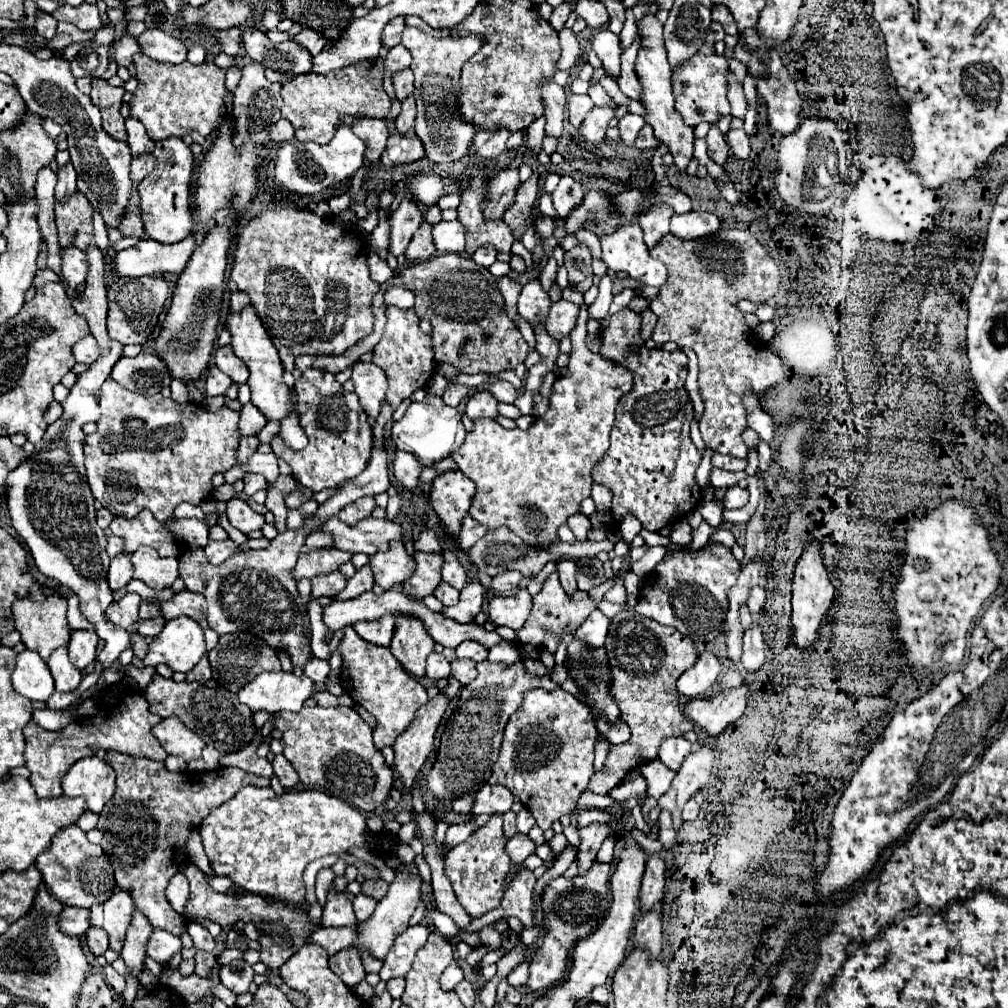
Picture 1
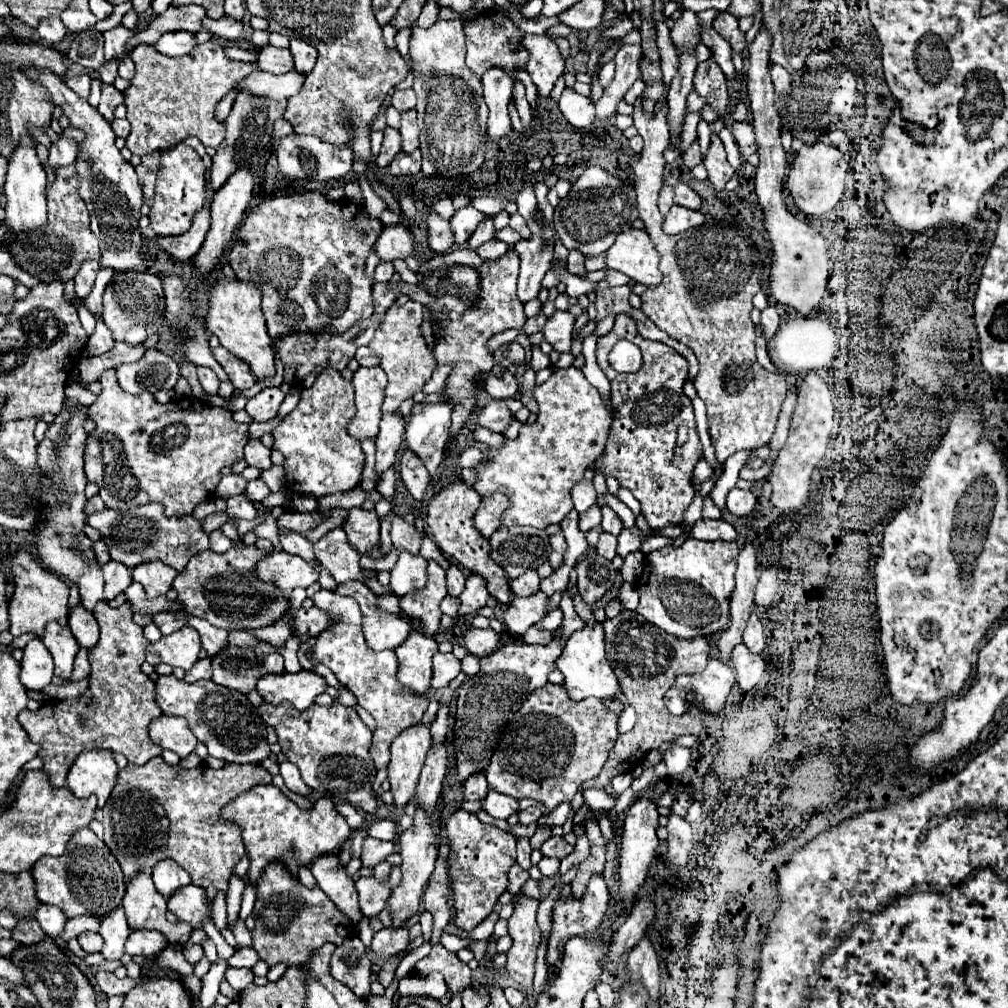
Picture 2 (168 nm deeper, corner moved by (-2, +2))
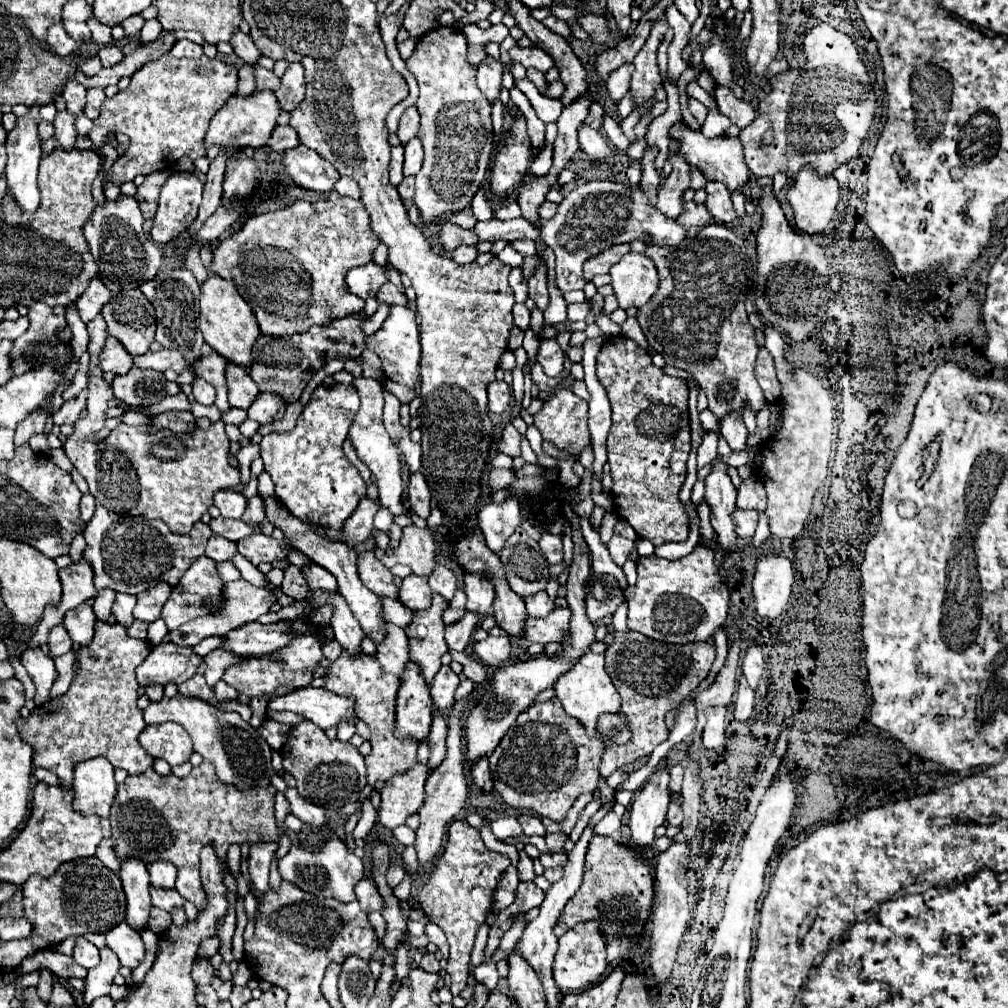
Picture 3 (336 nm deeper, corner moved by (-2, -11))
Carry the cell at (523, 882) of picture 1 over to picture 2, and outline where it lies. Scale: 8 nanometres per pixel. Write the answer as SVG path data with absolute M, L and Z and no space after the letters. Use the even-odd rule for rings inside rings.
M518 895L514 899L514 915L508 921L510 937L514 945L508 951L508 975L522 987L532 987L536 949L542 941L542 931L536 923L538 901L528 895Z

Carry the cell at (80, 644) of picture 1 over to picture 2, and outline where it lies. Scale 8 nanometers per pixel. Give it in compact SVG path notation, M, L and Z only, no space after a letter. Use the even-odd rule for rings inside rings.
M80 605L70 611L68 627L70 627L70 631L72 631L72 635L74 635L74 639L78 641L80 647L90 651L98 643L98 635L100 635L98 621L88 611L82 611Z

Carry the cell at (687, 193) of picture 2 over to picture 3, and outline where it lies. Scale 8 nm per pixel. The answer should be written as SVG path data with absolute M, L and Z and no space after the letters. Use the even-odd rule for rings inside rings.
M692 200L692 202L686 202L686 204L684 204L684 212L682 212L682 216L680 216L676 222L688 230L688 228L692 228L692 226L702 228L702 226L710 224L710 220L712 220L712 216L710 216L710 212L706 210L706 206L696 204L696 202Z

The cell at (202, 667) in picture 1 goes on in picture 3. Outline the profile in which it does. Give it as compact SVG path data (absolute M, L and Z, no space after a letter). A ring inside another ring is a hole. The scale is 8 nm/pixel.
M196 674L190 680L182 682L178 686L178 694L194 696L194 698L200 698L200 700L206 700L206 702L214 702L214 692L208 688L204 676L200 676L200 674Z

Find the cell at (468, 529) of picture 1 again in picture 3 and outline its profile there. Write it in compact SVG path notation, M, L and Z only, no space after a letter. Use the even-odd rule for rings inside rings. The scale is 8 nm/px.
M506 500L500 504L486 504L478 512L478 526L492 552L500 552L504 542L522 524L518 500Z

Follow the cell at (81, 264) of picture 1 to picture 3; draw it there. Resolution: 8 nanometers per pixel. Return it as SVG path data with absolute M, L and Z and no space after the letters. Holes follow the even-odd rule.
M94 278L90 282L90 286L86 288L86 292L78 298L76 308L80 312L82 322L90 322L98 316L98 312L102 310L102 306L110 300L110 290L102 284L102 280Z

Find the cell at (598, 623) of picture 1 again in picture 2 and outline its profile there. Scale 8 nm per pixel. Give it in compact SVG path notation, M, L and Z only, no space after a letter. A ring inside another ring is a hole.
M602 623L584 625L582 629L574 631L570 639L566 641L566 647L562 655L556 661L556 667L564 675L564 687L574 701L582 701L586 697L598 697L598 699L622 699L620 685L616 681L616 675L610 669L610 663L606 659L604 651L604 629Z

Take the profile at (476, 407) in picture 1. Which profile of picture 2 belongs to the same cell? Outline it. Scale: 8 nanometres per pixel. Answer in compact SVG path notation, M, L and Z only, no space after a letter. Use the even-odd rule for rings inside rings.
M492 401L492 403L488 403L486 407L480 409L478 423L482 427L494 431L494 433L504 433L506 427L508 427L510 417L512 417L512 413L508 411L504 401Z

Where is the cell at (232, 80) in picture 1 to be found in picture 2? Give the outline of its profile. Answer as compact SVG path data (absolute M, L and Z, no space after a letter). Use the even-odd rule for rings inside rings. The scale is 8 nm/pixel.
M234 86L228 92L228 94L221 99L220 103L218 103L216 108L216 118L218 119L218 121L224 122L226 120L232 109L236 96L237 96L237 89L236 86Z

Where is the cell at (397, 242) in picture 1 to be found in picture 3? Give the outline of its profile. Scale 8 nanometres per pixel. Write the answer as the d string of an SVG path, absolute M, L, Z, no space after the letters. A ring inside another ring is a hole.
M374 262L358 266L358 268L352 268L346 274L344 284L346 284L350 294L356 294L362 300L374 298L378 288L386 282L386 268L388 266L378 266Z

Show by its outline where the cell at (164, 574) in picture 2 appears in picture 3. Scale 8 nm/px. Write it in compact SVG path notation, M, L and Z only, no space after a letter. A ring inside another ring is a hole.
M156 584L154 588L148 588L146 592L140 592L136 596L138 602L136 602L136 608L132 612L134 618L142 620L146 624L158 620L164 602L170 598L170 592L172 592L170 584Z

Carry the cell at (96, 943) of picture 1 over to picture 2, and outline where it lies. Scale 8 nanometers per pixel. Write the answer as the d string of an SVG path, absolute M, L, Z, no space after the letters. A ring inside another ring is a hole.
M82 933L78 937L78 941L80 941L82 949L88 951L88 953L96 953L96 951L100 951L104 947L104 939L102 939L100 933Z

